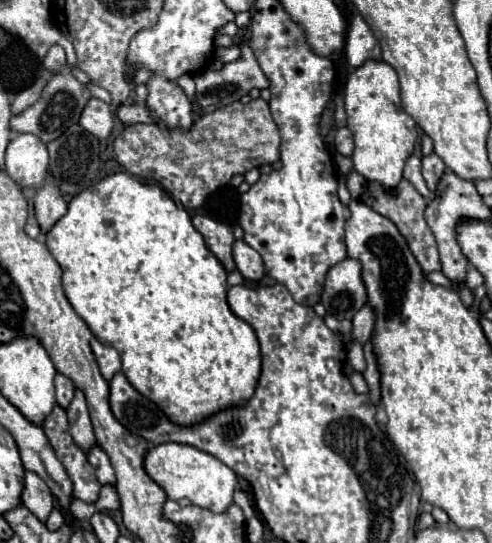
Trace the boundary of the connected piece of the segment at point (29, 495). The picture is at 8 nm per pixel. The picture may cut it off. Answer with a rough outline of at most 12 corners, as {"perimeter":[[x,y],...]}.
{"perimeter":[[25,471],[21,503],[41,521],[55,505],[51,489]]}

